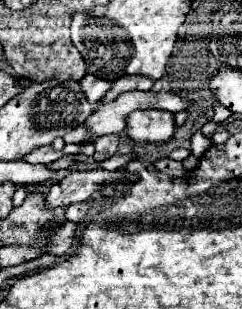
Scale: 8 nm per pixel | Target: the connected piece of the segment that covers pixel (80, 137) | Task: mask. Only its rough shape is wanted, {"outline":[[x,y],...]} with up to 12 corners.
{"outline":[[130,90],[100,104],[66,144],[86,144],[126,128],[140,108],[180,112],[188,106],[170,92]]}

